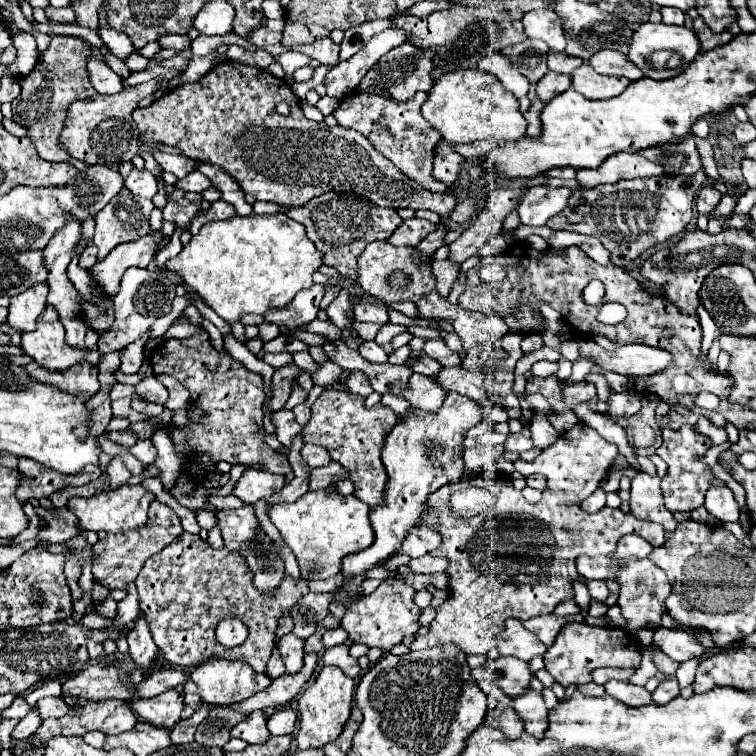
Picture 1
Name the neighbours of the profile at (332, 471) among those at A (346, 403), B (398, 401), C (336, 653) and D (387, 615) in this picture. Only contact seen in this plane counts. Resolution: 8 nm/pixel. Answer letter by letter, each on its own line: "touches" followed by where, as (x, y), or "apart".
A: touches (343, 466)
B: apart
C: apart
D: apart

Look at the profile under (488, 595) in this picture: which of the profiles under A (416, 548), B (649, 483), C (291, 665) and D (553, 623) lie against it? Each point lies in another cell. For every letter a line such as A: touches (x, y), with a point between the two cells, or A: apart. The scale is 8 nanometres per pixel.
A: touches (437, 529)
B: touches (648, 520)
C: apart
D: touches (531, 617)

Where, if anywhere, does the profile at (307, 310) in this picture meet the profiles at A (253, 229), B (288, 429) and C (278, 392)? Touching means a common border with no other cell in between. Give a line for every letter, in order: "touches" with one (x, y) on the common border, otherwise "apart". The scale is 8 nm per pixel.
A: touches (291, 301)
B: apart
C: apart

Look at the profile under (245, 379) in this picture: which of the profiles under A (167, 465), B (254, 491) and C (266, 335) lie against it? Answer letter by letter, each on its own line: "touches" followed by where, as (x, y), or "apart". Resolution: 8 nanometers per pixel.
A: touches (176, 449)
B: touches (266, 471)
C: apart

